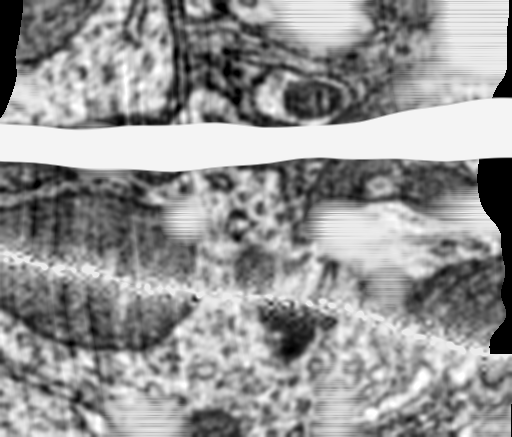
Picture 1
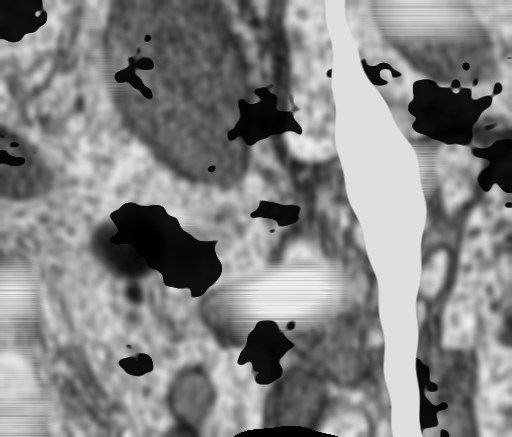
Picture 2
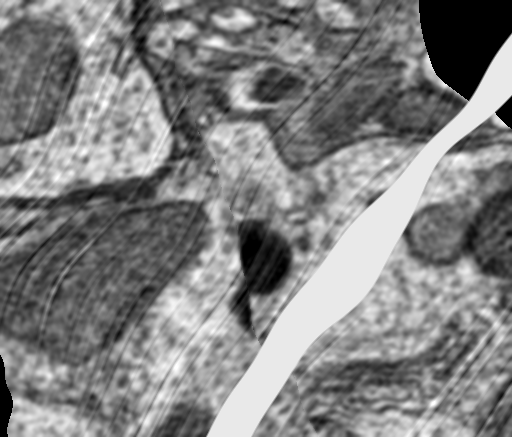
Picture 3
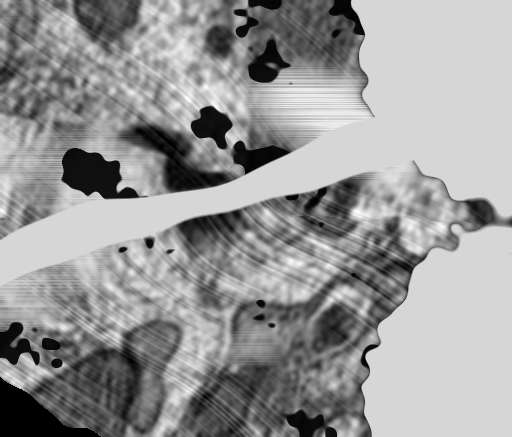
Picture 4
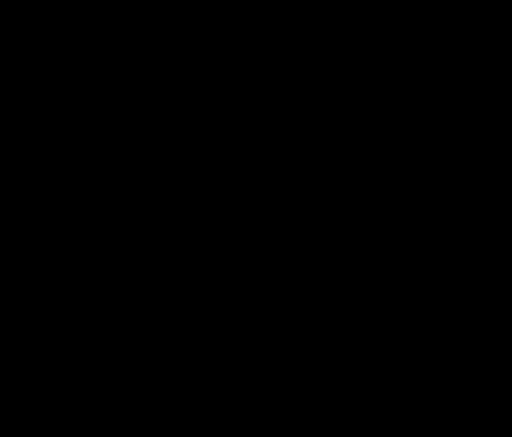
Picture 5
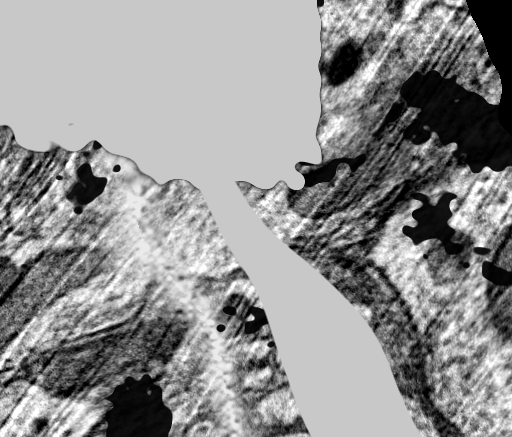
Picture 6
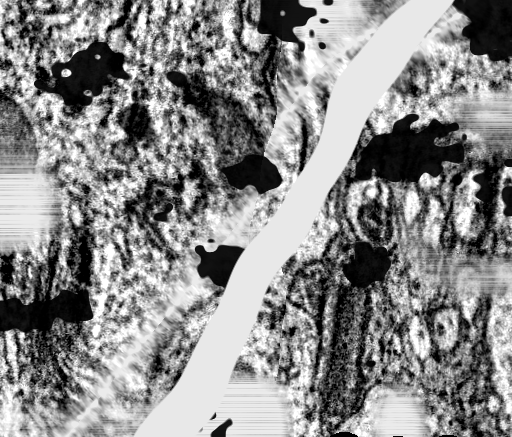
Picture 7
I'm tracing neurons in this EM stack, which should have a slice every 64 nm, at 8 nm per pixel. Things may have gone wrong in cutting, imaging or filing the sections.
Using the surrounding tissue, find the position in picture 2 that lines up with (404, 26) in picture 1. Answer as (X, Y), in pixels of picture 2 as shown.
(441, 379)

